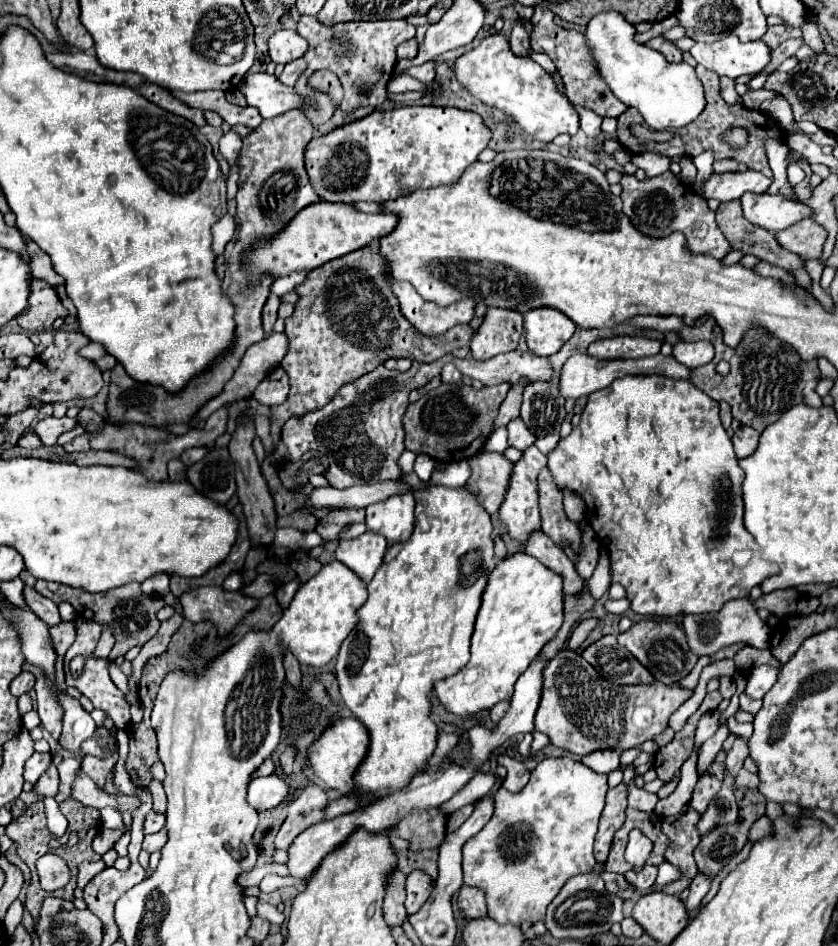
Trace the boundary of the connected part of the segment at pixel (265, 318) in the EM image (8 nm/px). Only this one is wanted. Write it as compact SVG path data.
M270 294L266 304L264 304L264 310L262 310L262 324L264 324L264 332L270 334L272 332L272 326L276 322L276 314L278 314L278 306L280 306L280 298L276 294Z

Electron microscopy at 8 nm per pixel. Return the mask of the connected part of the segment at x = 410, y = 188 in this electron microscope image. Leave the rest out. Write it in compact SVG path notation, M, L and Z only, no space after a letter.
M406 106L390 112L374 110L366 118L336 128L326 136L314 136L306 146L306 170L312 180L316 194L326 202L382 202L408 196L416 190L428 190L436 186L456 184L466 168L470 168L478 154L488 146L492 138L490 128L484 124L482 116L458 108L440 108L440 106Z

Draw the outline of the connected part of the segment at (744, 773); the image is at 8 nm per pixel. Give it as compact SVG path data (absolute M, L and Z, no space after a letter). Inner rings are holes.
M742 768L742 770L738 772L738 776L736 776L736 786L756 790L756 788L758 788L758 776L756 776L756 774L750 774L748 770Z

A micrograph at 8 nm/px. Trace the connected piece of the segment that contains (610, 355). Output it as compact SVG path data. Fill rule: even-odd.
M614 336L602 338L588 346L588 354L602 360L618 360L618 358L644 358L656 356L660 352L662 342L644 338L644 336Z

